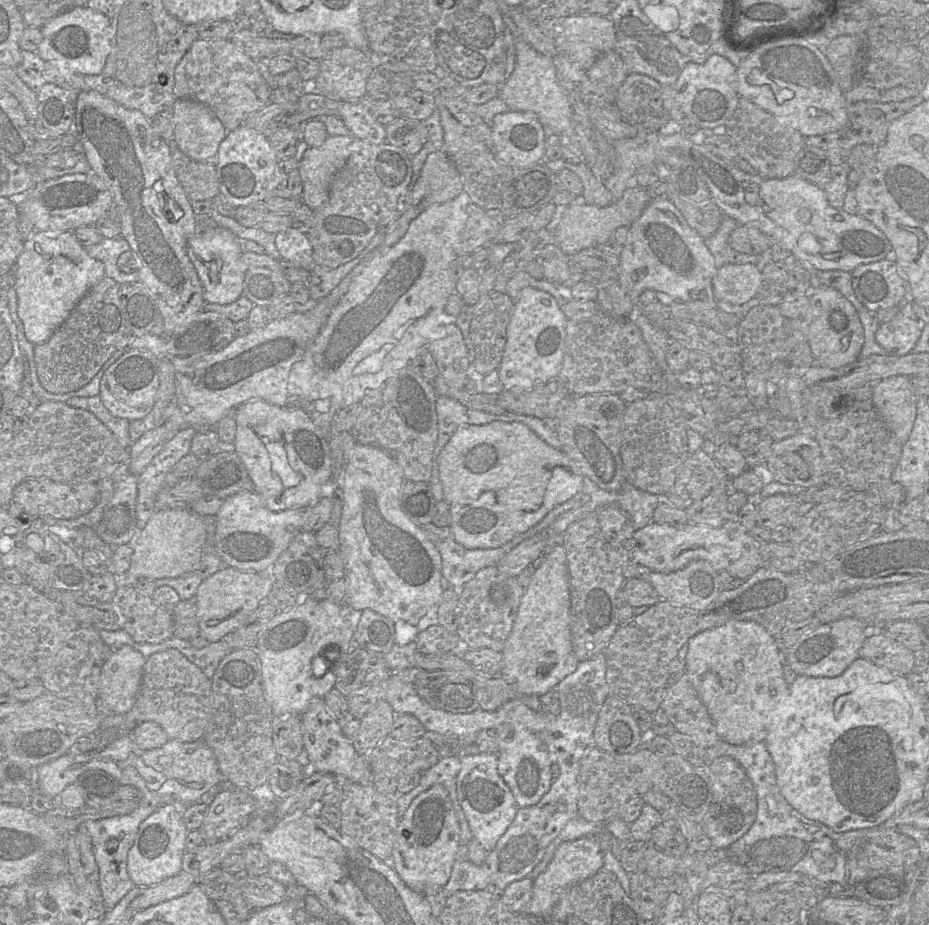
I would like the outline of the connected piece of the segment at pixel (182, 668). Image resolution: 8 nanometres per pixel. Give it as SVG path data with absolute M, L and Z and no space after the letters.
M170 648L168 650L151 654L143 667L143 675L137 694L136 701L126 714L108 714L105 716L96 736L100 736L100 731L119 730L119 734L130 734L130 732L140 723L152 721L161 726L170 740L181 742L195 742L203 738L207 727L207 721L212 704L211 679L194 663L189 661L179 650Z

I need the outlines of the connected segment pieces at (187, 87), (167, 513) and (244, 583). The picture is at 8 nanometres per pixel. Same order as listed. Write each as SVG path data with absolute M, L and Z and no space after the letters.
M229 38L197 39L175 69L174 94L179 99L194 99L207 107L221 121L227 131L237 129L242 120L272 102L272 89L261 75L257 61L237 48Z
M188 509L155 510L145 526L138 530L133 548L130 567L125 575L119 577L120 584L133 586L140 579L157 580L175 578L198 568L206 542L206 528L203 517Z
M224 567L205 579L194 596L197 605L199 634L210 643L216 642L242 626L250 614L267 600L274 579L268 573L242 571Z

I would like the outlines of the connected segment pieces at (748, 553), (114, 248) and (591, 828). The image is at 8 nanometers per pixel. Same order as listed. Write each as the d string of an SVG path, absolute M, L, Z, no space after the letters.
M730 517L720 527L707 524L687 523L683 527L651 522L633 535L635 547L630 550L630 561L646 566L652 572L671 573L690 562L704 560L716 571L724 570L737 579L748 579L758 568L763 567L759 546L750 532L735 518Z
M122 236L112 239L103 238L98 244L85 249L89 256L103 262L105 276L112 278L119 284L139 281L138 272L123 273L117 266L119 256L126 251L131 251L130 245Z
M579 815L569 820L559 835L548 845L543 859L532 870L529 877L534 881L547 868L562 843L585 836L602 836L605 830L604 824L587 821Z

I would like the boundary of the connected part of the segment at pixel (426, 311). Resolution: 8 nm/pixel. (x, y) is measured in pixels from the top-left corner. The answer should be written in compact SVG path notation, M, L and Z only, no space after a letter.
M452 199L452 200L448 201L448 202L439 203L439 204L433 204L430 207L428 207L426 210L424 210L422 213L420 213L410 223L410 225L409 225L409 227L407 229L407 232L405 233L405 235L396 244L394 244L393 246L389 247L386 250L381 250L379 254L376 254L375 256L373 256L371 258L370 261L367 262L367 264L366 264L365 268L362 270L362 272L352 280L352 282L351 282L351 284L350 284L350 286L348 288L348 291L345 293L343 298L333 307L333 309L332 309L330 315L328 316L324 326L320 330L319 334L317 335L317 337L313 341L313 343L305 351L304 356L301 359L301 361L295 363L292 366L290 374L289 374L289 378L288 378L289 406L286 406L286 407L295 407L295 408L300 408L301 410L303 410L310 417L312 422L326 434L327 440L328 440L328 432L332 428L335 415L337 414L338 411L340 411L341 409L347 407L347 406L349 406L351 404L360 403L362 401L363 397L365 396L365 392L366 392L367 389L376 389L376 388L378 388L387 379L389 379L390 377L395 375L399 370L401 370L402 368L404 368L407 365L411 364L412 360L421 351L423 351L424 349L429 349L429 345L434 340L443 338L446 335L446 332L445 332L445 326L446 325L456 323L457 316L447 314L445 312L445 306L446 306L446 302L447 302L447 299L449 298L449 296L455 292L456 284L455 284L455 279L454 279L453 274L452 274L452 263L458 257L456 255L456 243L458 242L458 239L460 238L460 235L462 234L462 232L463 232L463 230L464 230L465 226L466 226L467 219L468 219L466 208L467 207L462 207L461 203L459 203L455 199Z

